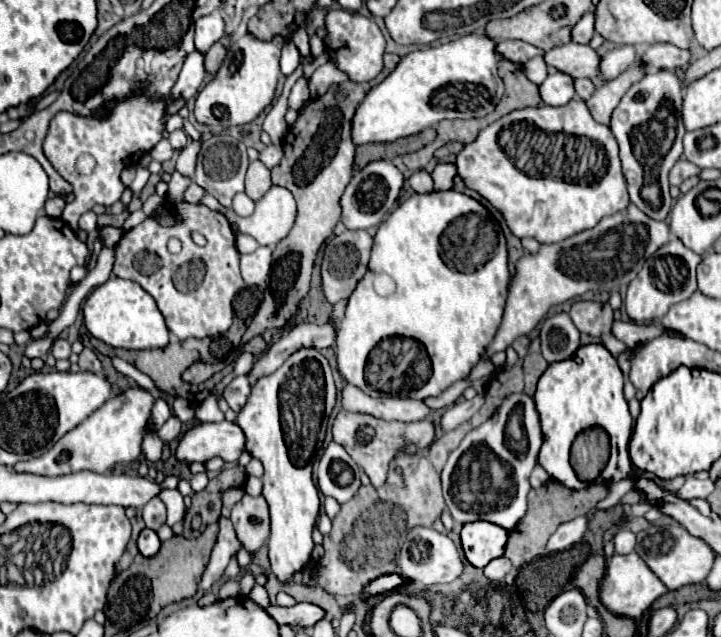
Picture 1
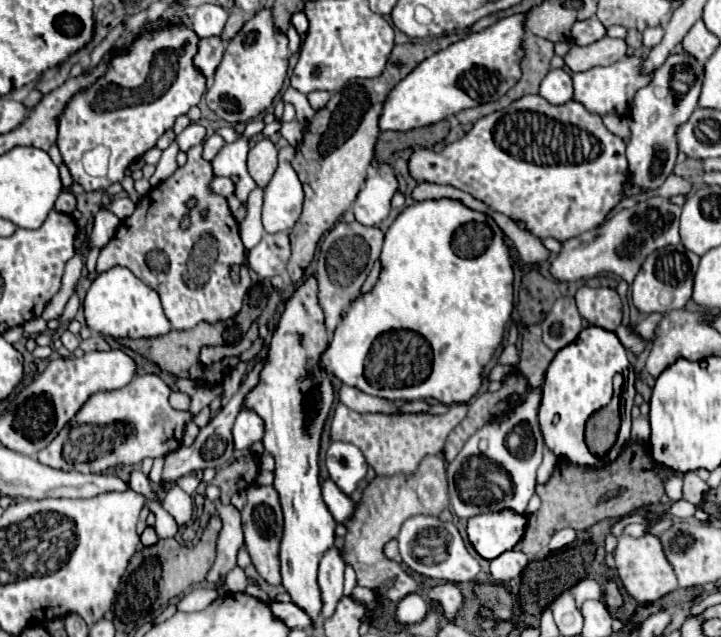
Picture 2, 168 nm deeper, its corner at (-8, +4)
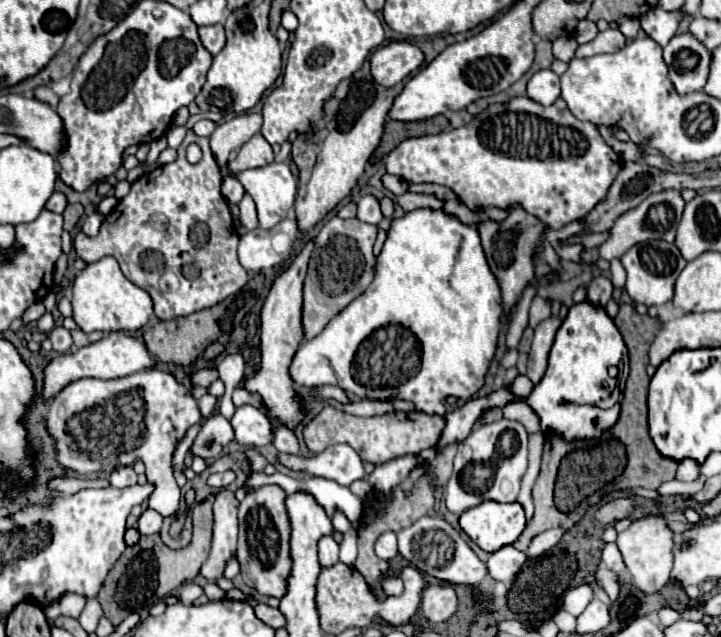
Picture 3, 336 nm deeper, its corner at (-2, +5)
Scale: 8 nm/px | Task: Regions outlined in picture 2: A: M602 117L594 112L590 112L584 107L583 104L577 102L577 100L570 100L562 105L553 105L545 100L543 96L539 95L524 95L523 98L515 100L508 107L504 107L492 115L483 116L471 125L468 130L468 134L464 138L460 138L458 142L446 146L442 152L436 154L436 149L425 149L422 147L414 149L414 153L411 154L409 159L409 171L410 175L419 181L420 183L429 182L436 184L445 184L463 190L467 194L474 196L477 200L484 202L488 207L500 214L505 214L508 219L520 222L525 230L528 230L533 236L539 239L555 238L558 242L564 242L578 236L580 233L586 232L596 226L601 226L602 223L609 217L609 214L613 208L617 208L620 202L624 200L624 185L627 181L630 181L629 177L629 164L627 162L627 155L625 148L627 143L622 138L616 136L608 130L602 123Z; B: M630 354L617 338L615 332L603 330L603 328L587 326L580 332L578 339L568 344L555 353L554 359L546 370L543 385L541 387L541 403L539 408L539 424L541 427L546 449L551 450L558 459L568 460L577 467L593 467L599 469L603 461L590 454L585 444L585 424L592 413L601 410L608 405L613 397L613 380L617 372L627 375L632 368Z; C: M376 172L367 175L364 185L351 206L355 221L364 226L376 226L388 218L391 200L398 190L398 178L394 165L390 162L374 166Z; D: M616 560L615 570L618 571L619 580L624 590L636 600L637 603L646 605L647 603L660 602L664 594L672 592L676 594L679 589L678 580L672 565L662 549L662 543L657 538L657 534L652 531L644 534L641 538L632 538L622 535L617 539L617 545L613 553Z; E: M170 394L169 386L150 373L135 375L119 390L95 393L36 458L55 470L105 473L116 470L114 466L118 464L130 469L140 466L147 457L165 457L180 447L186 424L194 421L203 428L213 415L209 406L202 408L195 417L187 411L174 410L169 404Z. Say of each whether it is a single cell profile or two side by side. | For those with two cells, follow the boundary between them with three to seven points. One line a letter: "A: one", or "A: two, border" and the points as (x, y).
A: one
B: one
C: one
D: one
E: one

